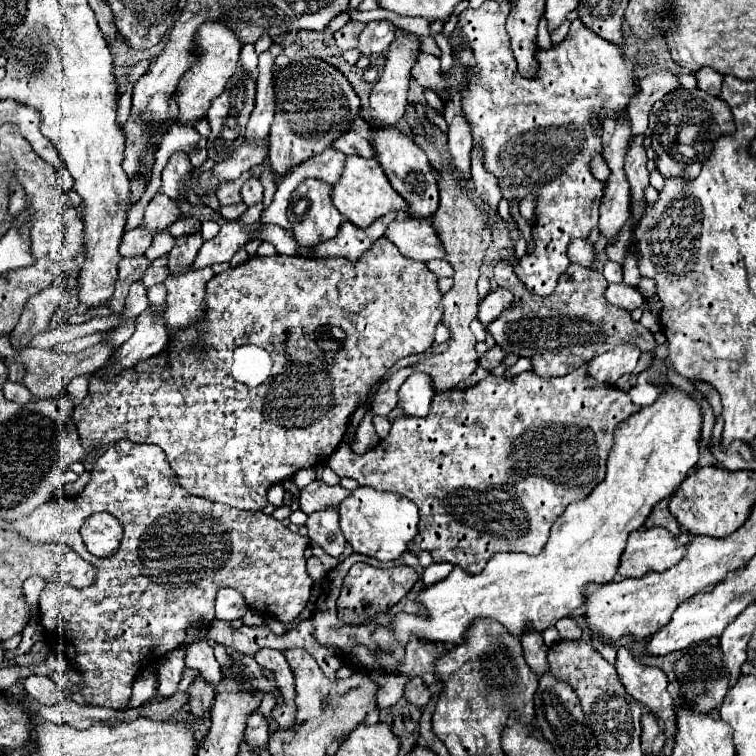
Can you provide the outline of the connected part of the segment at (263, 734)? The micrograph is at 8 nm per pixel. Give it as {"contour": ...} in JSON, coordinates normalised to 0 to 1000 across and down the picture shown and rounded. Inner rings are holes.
{"contour":[[[343,938],[337,940],[335,948],[329,948],[329,956],[327,956],[327,964],[324,964],[324,980],[332,988],[353,988],[356,954],[343,943]]]}

